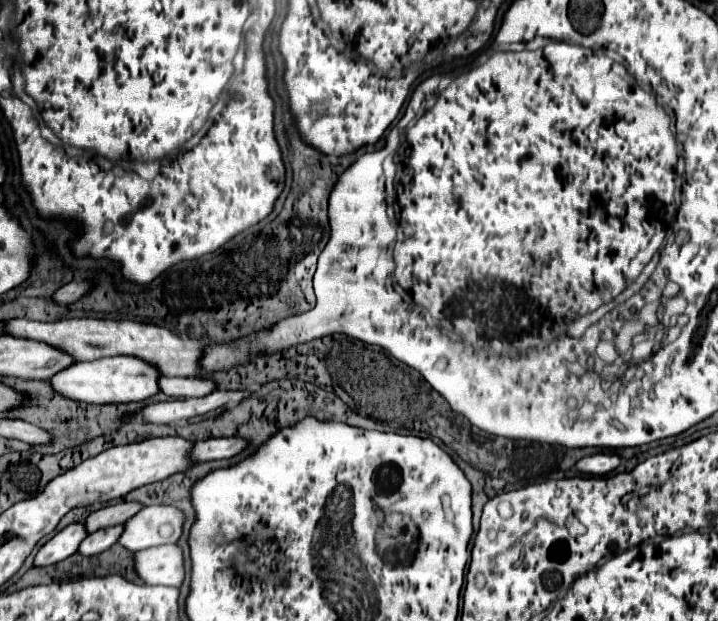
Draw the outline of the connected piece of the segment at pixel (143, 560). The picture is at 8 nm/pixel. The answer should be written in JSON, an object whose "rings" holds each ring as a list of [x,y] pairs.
{"rings":[[[177,545],[149,547],[135,553],[135,571],[147,585],[179,587],[185,577],[183,555]]]}

